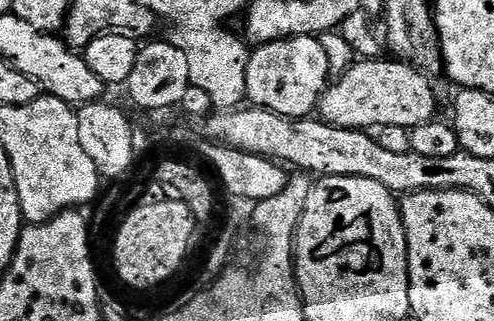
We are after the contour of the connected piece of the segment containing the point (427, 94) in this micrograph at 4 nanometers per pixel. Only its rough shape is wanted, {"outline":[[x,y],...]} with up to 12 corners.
{"outline":[[359,59],[318,114],[337,128],[416,129],[436,120],[426,72]]}

